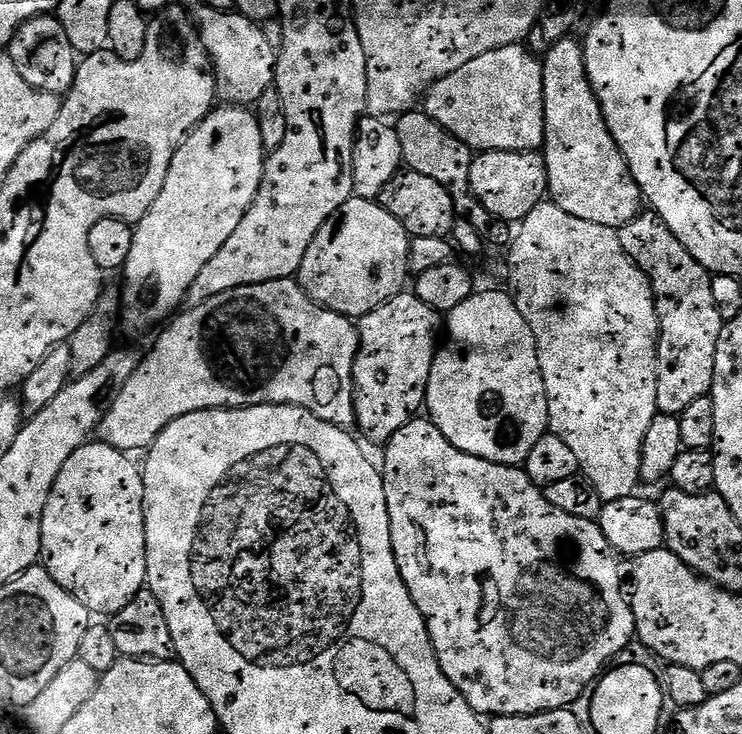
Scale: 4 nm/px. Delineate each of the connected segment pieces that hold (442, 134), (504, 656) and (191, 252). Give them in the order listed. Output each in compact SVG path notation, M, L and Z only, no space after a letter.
M423 110L399 113L394 127L398 134L398 143L402 145L402 158L407 171L426 174L426 178L434 178L434 182L442 182L450 198L454 198L457 217L468 220L470 226L478 229L489 245L511 245L514 239L513 229L508 229L511 227L505 221L493 218L482 206L482 202L478 202L478 198L468 186L474 149L466 146L466 142L462 142L454 134L450 134L450 130L443 128Z
M414 418L390 438L384 452L382 475L386 490L386 506L390 514L390 534L394 558L410 590L410 598L418 606L428 623L428 633L436 651L442 674L450 678L452 685L470 702L470 706L481 717L533 716L539 712L553 712L559 708L571 709L572 703L597 683L604 667L610 663L623 648L634 640L636 623L629 597L620 589L620 564L618 553L606 542L599 523L586 518L574 518L574 514L565 514L558 506L546 502L543 491L519 467L511 464L495 464L477 456L458 450L438 430L431 419Z
M244 106L213 107L212 113L184 139L184 145L177 150L170 162L170 170L166 174L162 194L158 194L158 198L154 198L154 206L150 206L148 213L140 219L134 228L134 246L130 246L130 258L124 263L122 269L122 277L124 276L122 324L125 329L128 327L132 332L144 332L147 328L154 327L155 324L161 323L160 325L163 325L181 307L179 304L183 305L187 301L190 286L194 286L194 278L198 278L198 274L202 274L202 266L206 266L206 262L210 262L210 258L214 258L214 254L218 254L218 250L222 250L226 238L230 238L230 234L234 234L234 230L238 230L238 222L242 222L246 210L254 202L254 198L260 189L260 183L264 181L265 159L266 149L262 142L262 130L257 113Z

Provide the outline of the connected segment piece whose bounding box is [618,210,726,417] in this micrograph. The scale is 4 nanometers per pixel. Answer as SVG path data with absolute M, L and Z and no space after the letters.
M651 210L641 211L618 231L622 250L626 250L630 259L644 271L656 299L660 323L660 341L656 343L656 411L662 416L680 417L686 406L711 393L714 382L714 354L718 354L718 338L726 321L718 314L718 306L714 306L712 276L692 257L690 250L678 242L670 226L666 226L666 222Z

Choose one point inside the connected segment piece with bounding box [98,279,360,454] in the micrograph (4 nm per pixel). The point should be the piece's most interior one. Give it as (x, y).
(269, 343)

